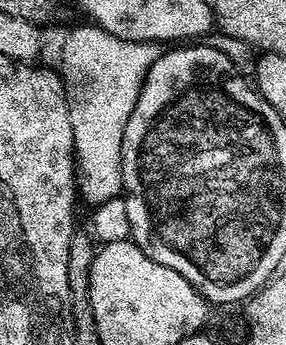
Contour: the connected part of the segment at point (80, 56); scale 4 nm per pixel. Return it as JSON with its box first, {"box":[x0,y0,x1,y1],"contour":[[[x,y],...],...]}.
{"box":[60,24,160,206],"contour":[[[85,24],[86,26],[78,26],[72,29],[64,38],[62,44],[62,52],[60,54],[60,73],[61,79],[64,81],[65,95],[68,97],[68,105],[71,118],[72,133],[75,136],[73,144],[74,156],[76,159],[78,173],[78,190],[81,197],[84,197],[91,203],[92,206],[100,205],[112,198],[119,197],[123,191],[121,182],[121,148],[122,136],[125,134],[126,123],[129,122],[130,114],[133,113],[134,104],[137,101],[141,86],[144,84],[145,74],[149,72],[150,66],[157,60],[160,50],[156,44],[134,42],[133,40],[120,39],[116,35],[111,35],[109,32],[102,31],[100,27],[93,24]]]}

